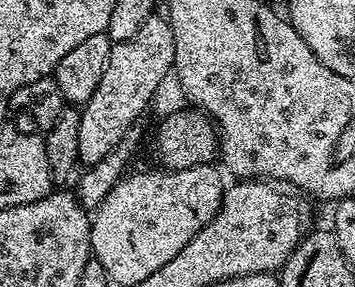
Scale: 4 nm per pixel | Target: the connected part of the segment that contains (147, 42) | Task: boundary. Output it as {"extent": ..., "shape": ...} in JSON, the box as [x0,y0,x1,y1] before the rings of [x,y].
{"extent":[79,16,175,168],"shape":[[[154,16],[148,18],[131,36],[131,40],[113,43],[109,59],[103,72],[103,80],[99,80],[99,88],[95,88],[95,96],[87,100],[85,105],[80,107],[81,119],[79,120],[79,162],[82,167],[88,168],[99,160],[102,160],[121,140],[124,134],[135,126],[136,118],[149,106],[149,101],[157,94],[161,81],[170,77],[173,70],[173,57],[175,56],[175,36],[164,17]]]}

